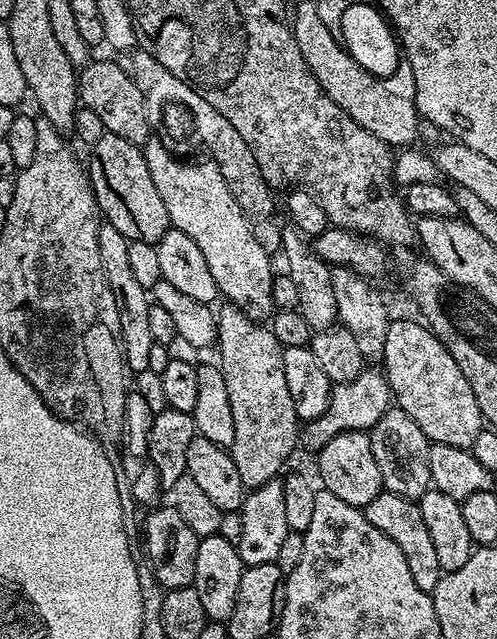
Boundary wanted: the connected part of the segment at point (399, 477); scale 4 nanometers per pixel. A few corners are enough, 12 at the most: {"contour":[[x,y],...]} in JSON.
{"contour":[[390,406],[368,432],[384,490],[431,490],[429,438]]}

